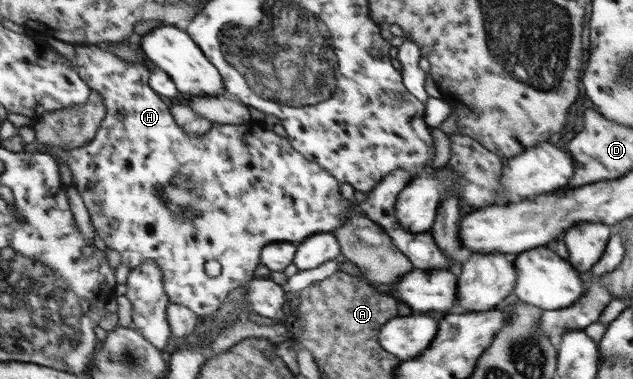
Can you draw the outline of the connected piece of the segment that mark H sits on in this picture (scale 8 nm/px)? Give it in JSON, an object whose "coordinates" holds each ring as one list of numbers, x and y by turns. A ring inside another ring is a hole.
{"coordinates":[[77,45,77,64,76,69,81,74,83,79,87,81,89,85,100,92,108,104,108,115,104,119,103,127,100,128,100,132,96,135,90,144,71,149,70,151,57,151,57,154,62,158,64,164,68,164,74,172,74,186,78,187,78,190,82,192,84,200,93,216,94,224,96,225,97,232,100,237,107,243,107,246,118,250,122,253,124,258,124,264,129,267,136,268,148,260,154,260,160,264,160,268,164,270,164,280,167,281,168,294,171,296,172,303,184,304,191,310,194,310,196,314,199,314,204,320,209,315,210,317,219,311,223,307,224,301,230,296,232,290,246,286,248,282,254,280,256,277,256,268,263,263,263,250,270,244,280,242,294,242,301,244,306,242,311,236,319,235,320,233,332,233,339,230,344,223,348,223,348,215,352,214,352,207,356,208,356,211,364,213,367,217,376,221,384,229,386,229,392,240,399,247,406,256,412,256,412,264,414,268,438,268,438,270,450,270,450,260,442,254,442,250,436,246,434,238,428,236,428,234,412,234,412,232,406,232,404,226,396,222,394,218,394,205,396,205,396,199,398,199,398,193,413,179,412,173,406,171,406,169,396,169,388,174,387,178,384,178,383,182,380,182,379,186,376,186,375,190,370,191,367,194,367,198,364,201,357,202,353,200,344,200,342,198,342,184,333,173,324,168,324,165,318,164,316,161,308,160,308,157,304,156,303,153,296,150,295,145,289,139,289,135,280,136,280,132,272,131,272,128,257,128,256,124,251,122,242,124,222,124,214,123,212,130,204,135,196,135,196,133,188,133,184,129,183,125,176,120,170,106,164,102,164,98,159,92,156,92,155,88,151,85,152,69,147,68,143,64,130,63,124,60,119,53,115,53,111,49,105,49,98,45],[210,260,217,260,222,264,221,275,214,277,210,276,206,272,206,264]]}

